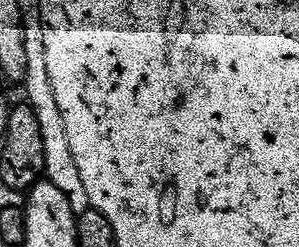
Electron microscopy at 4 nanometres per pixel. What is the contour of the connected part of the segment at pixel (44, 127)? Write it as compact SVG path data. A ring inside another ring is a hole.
M26 36L25 49L29 53L31 62L31 72L27 77L27 86L29 85L27 103L32 107L35 119L39 123L39 135L43 135L44 176L51 183L55 183L55 187L59 187L59 191L63 191L71 211L76 215L82 213L84 209L90 208L90 203L87 199L87 191L83 191L83 179L79 179L79 167L75 167L75 159L71 155L71 147L67 143L67 131L63 131L63 115L59 115L59 107L55 107L55 95L51 91L51 83L47 79L47 63L40 36Z

